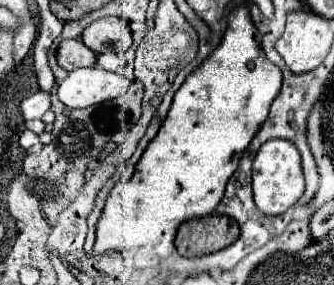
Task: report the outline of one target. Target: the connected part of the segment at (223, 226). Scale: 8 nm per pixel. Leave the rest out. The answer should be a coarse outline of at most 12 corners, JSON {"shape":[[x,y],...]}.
{"shape":[[210,214],[184,222],[176,250],[214,254],[238,240],[238,224]]}

